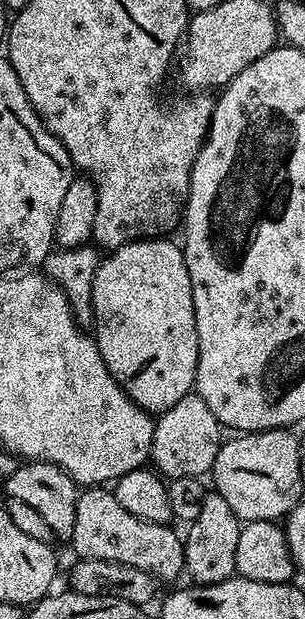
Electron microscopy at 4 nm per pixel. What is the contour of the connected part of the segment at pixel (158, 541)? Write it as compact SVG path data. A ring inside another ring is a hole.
M88 488L77 497L74 532L70 545L77 550L80 558L110 560L142 568L142 572L151 574L161 583L172 582L184 569L184 543L181 535L172 531L171 525L150 524L130 516L122 504L118 504L115 493L108 494L104 488Z

